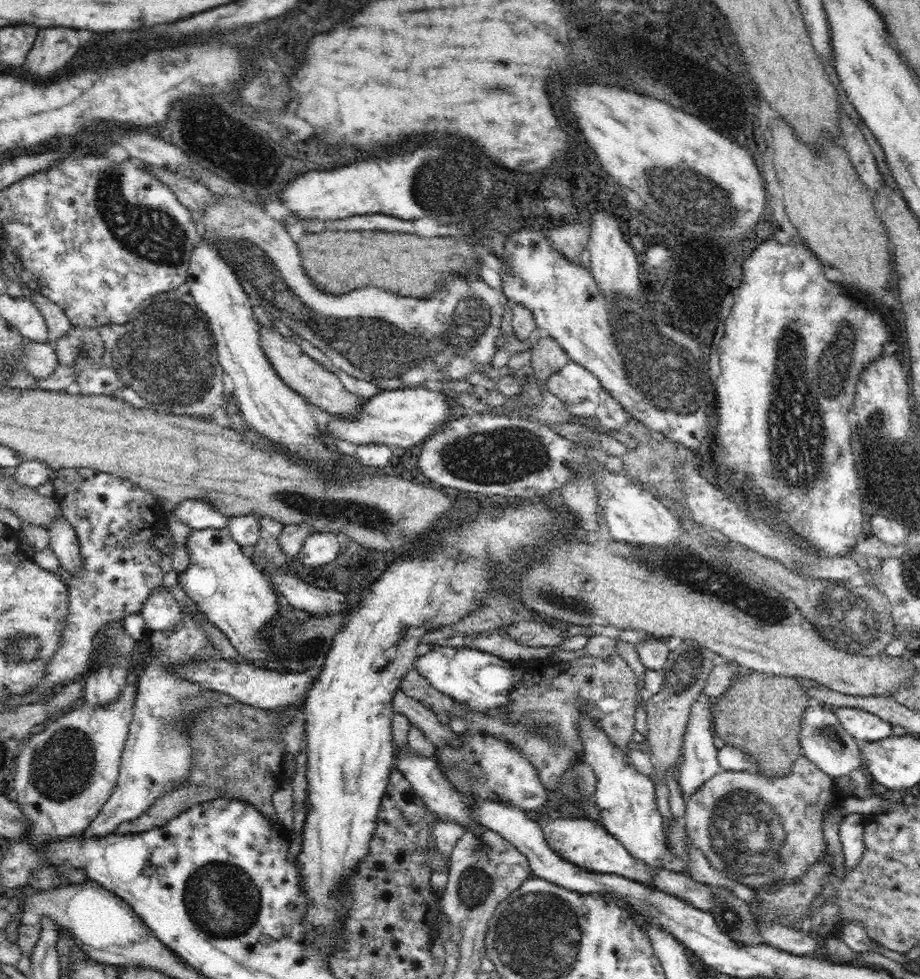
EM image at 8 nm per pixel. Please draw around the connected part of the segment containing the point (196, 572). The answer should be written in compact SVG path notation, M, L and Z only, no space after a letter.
M214 526L192 529L186 539L186 548L190 562L186 570L178 573L180 588L195 602L196 607L206 618L218 627L233 644L245 661L257 666L269 665L268 640L258 639L260 630L270 621L277 612L278 606L274 603L274 593L270 581L264 576L261 568L257 567L248 554L227 532L226 528Z

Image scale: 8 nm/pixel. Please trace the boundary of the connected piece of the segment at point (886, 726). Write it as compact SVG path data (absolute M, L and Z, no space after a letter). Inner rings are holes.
M842 708L842 710L833 710L833 712L839 718L842 727L854 739L871 743L892 736L893 725L888 720L879 718L866 710Z

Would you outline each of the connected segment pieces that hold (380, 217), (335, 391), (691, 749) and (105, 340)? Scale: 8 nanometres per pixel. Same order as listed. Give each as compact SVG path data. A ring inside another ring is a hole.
M368 214L368 216L358 216L358 218L348 218L348 220L338 220L338 222L328 222L328 228L352 228L352 230L388 230L388 232L414 232L414 222L412 220L394 220L394 216L386 214Z
M258 323L258 345L262 347L262 352L271 368L286 383L286 386L295 390L299 395L309 398L313 404L324 411L331 414L346 414L347 411L354 410L354 406L358 406L358 402L362 399L358 395L348 392L336 372L329 372L323 364L318 364L314 358L310 358L302 350L300 344L284 334L280 334L278 329L276 330L268 324Z
M702 692L696 700L696 703L691 706L691 714L688 722L688 730L684 739L684 762L680 770L678 770L678 777L680 779L681 791L683 792L683 799L687 800L687 795L692 794L698 786L702 786L708 778L712 778L715 774L722 771L719 766L717 755L718 750L714 746L714 702L706 692Z
M170 290L166 293L158 293L152 298L146 299L143 304L136 309L130 318L122 324L104 325L97 329L71 328L66 336L58 341L58 349L62 359L68 363L74 363L77 370L77 382L81 386L81 392L84 394L107 394L118 398L126 399L126 402L134 406L146 406L154 410L166 411L172 414L196 414L196 415L220 415L220 406L224 398L222 374L225 370L222 368L220 359L217 359L216 341L206 313L198 306L192 294L182 294L178 290Z

